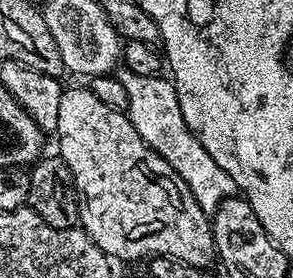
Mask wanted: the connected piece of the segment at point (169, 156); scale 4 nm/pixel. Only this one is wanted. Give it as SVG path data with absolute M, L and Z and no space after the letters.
M124 66L118 67L115 75L119 82L123 82L123 90L127 90L127 115L135 130L139 130L139 138L143 138L143 142L147 142L147 146L151 146L151 150L155 150L171 165L173 172L187 182L191 194L195 194L195 202L199 202L204 212L216 212L223 201L234 195L233 179L215 158L211 158L211 154L207 154L207 150L203 150L196 134L189 131L183 110L179 110L179 98L172 79L165 77L164 80L161 74L135 74Z

